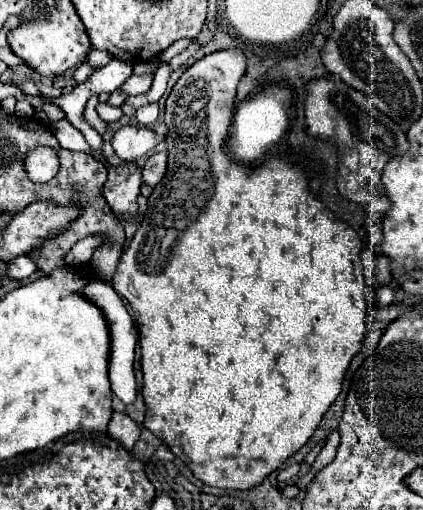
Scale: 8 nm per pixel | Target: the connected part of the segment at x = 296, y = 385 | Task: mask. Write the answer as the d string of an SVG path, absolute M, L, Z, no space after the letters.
M239 48L219 50L203 56L173 86L165 102L165 124L169 128L165 140L169 148L169 166L165 178L155 186L149 196L149 208L143 220L123 250L117 274L111 282L115 292L123 296L133 312L139 326L139 346L141 346L141 372L143 372L143 402L145 402L145 426L159 436L169 450L187 462L189 470L197 480L217 488L229 490L249 490L261 484L271 472L299 452L319 426L323 414L335 402L341 392L341 382L345 370L349 368L353 356L361 350L367 332L367 302L363 296L365 276L361 264L363 242L359 234L335 220L335 216L321 204L307 188L307 176L299 166L293 166L281 158L271 158L261 166L241 166L233 162L227 154L227 128L233 118L235 92L241 76L245 74L245 54Z

